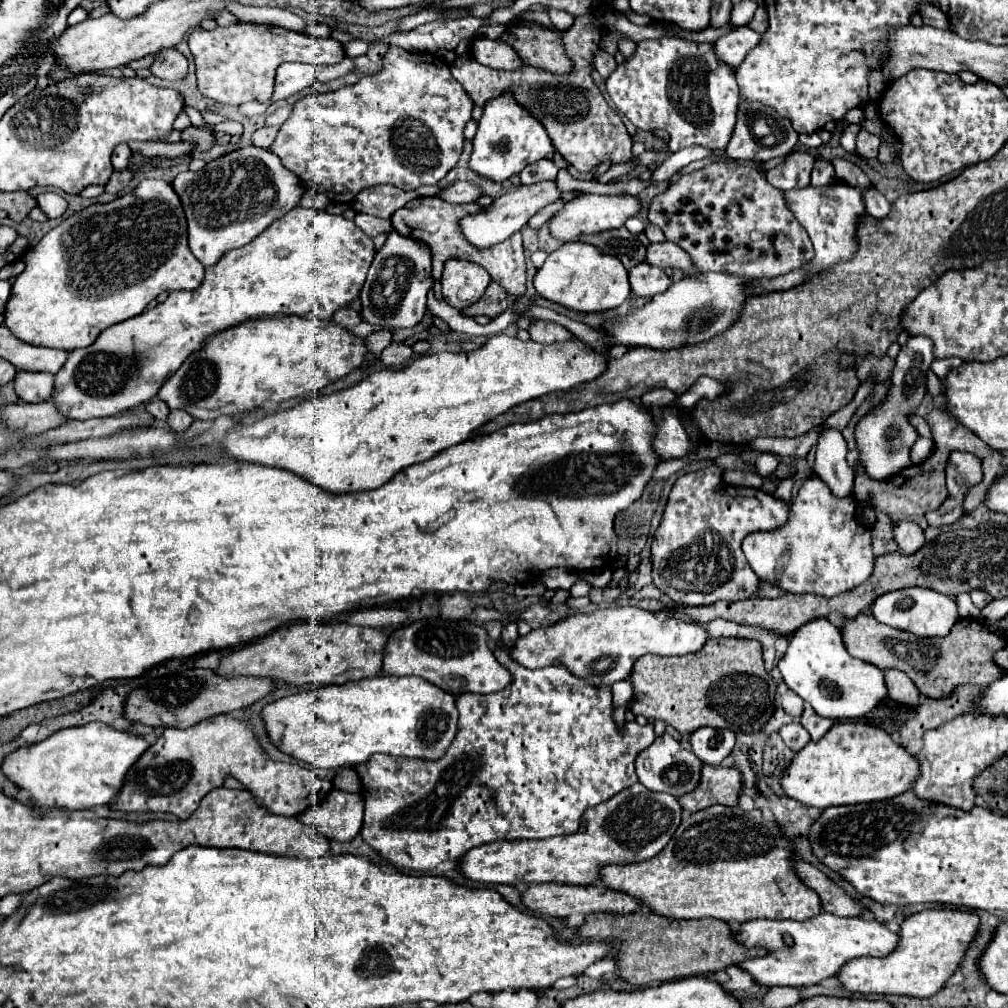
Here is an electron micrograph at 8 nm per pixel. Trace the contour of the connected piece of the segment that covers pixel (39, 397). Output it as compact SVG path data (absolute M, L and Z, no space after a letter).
M19 371L15 377L15 391L25 403L41 403L49 401L55 389L53 373L29 373Z

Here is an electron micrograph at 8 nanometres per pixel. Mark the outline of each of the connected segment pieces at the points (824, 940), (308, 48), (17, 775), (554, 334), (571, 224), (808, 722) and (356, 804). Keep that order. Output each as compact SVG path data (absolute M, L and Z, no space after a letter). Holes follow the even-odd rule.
M825 911L817 917L811 917L807 921L767 921L767 919L759 919L759 921L747 921L743 923L737 930L735 938L741 941L747 947L755 947L761 945L765 947L769 953L765 957L755 957L749 961L743 961L739 967L743 967L747 973L751 973L759 985L767 985L767 987L775 987L775 985L791 985L791 987L807 987L807 985L817 985L827 977L835 977L841 967L857 957L887 957L889 953L895 951L895 947L899 945L899 933L889 931L881 921L873 919L873 917L857 917L857 919L843 919L843 917L835 917L835 915L827 915ZM789 935L793 939L793 947L785 947L783 937Z
M235 23L229 27L217 27L213 31L197 27L189 35L189 49L193 53L199 91L205 97L225 105L243 105L249 101L269 103L273 95L275 71L281 63L301 61L315 65L335 65L345 57L343 45L333 37L319 39L307 33L255 23Z
M95 721L83 727L57 731L41 743L15 751L15 755L3 763L3 773L15 785L27 789L31 793L31 803L41 809L93 809L115 801L129 769L149 747L149 741L145 741L141 735L119 731L107 723Z
M533 321L529 325L529 335L537 343L553 343L553 341L565 341L573 337L565 327L557 323L545 323L545 321Z
M629 193L621 195L581 195L569 201L553 219L551 219L551 233L561 241L573 241L581 233L601 233L607 229L625 227L625 221L631 217L639 217L641 213L641 199Z
M805 705L805 711L803 711L803 715L801 715L801 725L809 731L811 741L819 741L819 739L831 729L833 721L815 715L813 707L811 707L811 705Z
M333 789L327 799L303 811L298 819L335 841L351 841L363 827L363 797Z

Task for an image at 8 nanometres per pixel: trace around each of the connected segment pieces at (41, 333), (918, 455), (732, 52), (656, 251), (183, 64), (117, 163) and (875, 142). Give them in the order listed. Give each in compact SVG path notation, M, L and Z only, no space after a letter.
M145 179L131 193L127 193L123 197L117 197L111 203L91 205L91 207L83 209L81 213L75 213L73 217L65 219L61 225L51 229L33 249L27 251L27 255L25 255L25 271L15 279L13 289L11 289L11 297L9 297L7 307L5 307L5 325L13 331L13 335L17 335L19 339L23 339L23 341L27 341L31 345L43 345L43 347L55 347L55 349L73 351L73 349L91 345L99 337L99 333L105 331L107 327L111 327L115 323L121 323L121 321L127 321L131 317L143 313L147 303L153 301L159 293L163 293L163 291L179 291L179 289L193 291L195 287L199 287L199 281L203 281L203 263L191 253L191 249L187 245L187 223L185 223L185 213L181 211L181 201L179 201L177 193L165 181Z
M919 436L915 445L911 448L911 460L914 464L919 464L927 459L934 449L931 439Z
M747 25L733 29L729 35L723 35L721 39L715 41L715 51L717 55L733 65L739 67L743 63L743 59L747 57L747 53L759 43L759 33L755 33L753 29L749 29Z
M671 241L651 243L647 249L647 261L651 265L663 267L663 269L671 267L671 269L681 269L685 273L693 269L691 255L687 255L687 251L683 251L679 245L671 243Z
M161 49L149 69L161 79L183 79L187 75L187 59L177 49Z
M125 143L119 144L111 158L113 168L117 171L125 169L128 165L132 151L129 146Z
M859 131L857 135L857 153L865 159L875 159L879 151L881 139L877 135L871 135L869 131Z

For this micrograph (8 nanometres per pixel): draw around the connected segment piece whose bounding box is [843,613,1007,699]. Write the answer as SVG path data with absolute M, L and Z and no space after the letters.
M861 613L851 623L843 625L843 641L847 651L879 669L899 669L911 677L919 693L927 699L951 697L959 685L977 683L981 687L1001 679L1005 671L993 661L993 655L1007 645L1007 639L995 635L983 621L959 619L947 637L921 639L901 629L879 623L873 615Z

